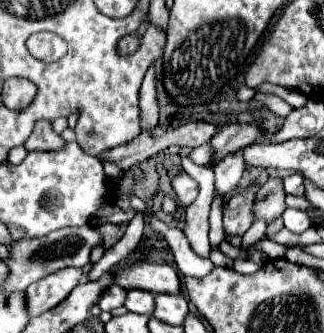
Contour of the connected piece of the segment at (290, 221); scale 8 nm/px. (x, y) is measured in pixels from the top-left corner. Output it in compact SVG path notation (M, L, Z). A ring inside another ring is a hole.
M286 209L284 213L282 213L282 219L284 219L284 225L290 229L290 231L294 231L294 233L304 233L306 229L308 229L308 225L306 225L306 219L308 219L308 215L304 213L304 211L296 211L296 209Z

